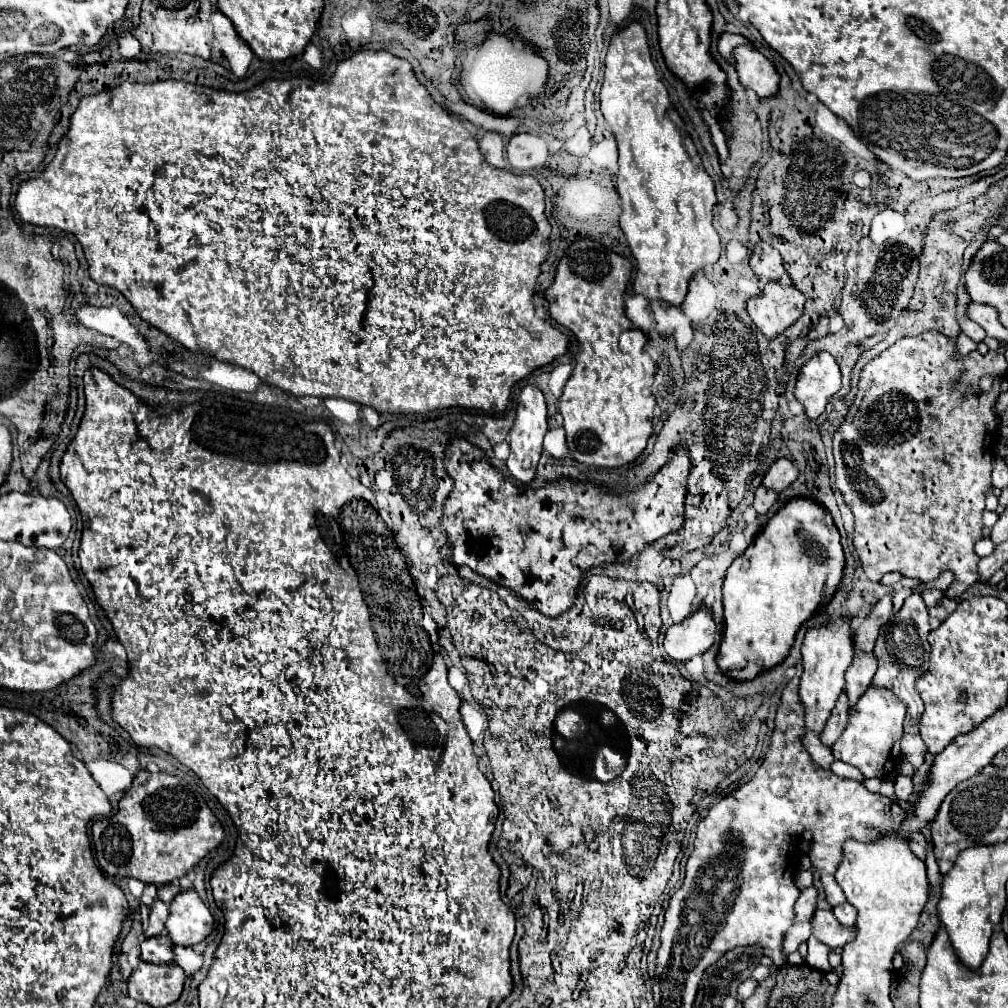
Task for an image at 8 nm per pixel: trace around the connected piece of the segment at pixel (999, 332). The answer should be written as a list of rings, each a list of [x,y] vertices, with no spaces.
[[[970,303],[970,307],[966,309],[966,317],[972,319],[974,323],[982,325],[984,331],[990,337],[996,337],[1000,341],[1004,341],[1004,329],[998,321],[998,313],[990,307],[990,305],[980,305],[980,303]]]

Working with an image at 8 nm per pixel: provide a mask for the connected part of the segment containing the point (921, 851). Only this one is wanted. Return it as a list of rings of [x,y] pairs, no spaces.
[[[910,833],[910,849],[920,857],[920,859],[926,859],[926,853],[928,853],[929,844],[924,836],[920,833]]]

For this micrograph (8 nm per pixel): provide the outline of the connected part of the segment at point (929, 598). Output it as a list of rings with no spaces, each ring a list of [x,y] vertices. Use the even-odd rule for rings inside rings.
[[[920,589],[918,593],[928,607],[936,607],[942,601],[942,591],[938,591],[938,589]]]

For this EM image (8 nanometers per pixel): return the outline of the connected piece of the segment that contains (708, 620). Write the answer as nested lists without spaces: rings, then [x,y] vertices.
[[[700,605],[682,623],[672,625],[664,637],[664,649],[674,661],[688,661],[696,653],[704,653],[714,643],[716,623],[712,611]]]

